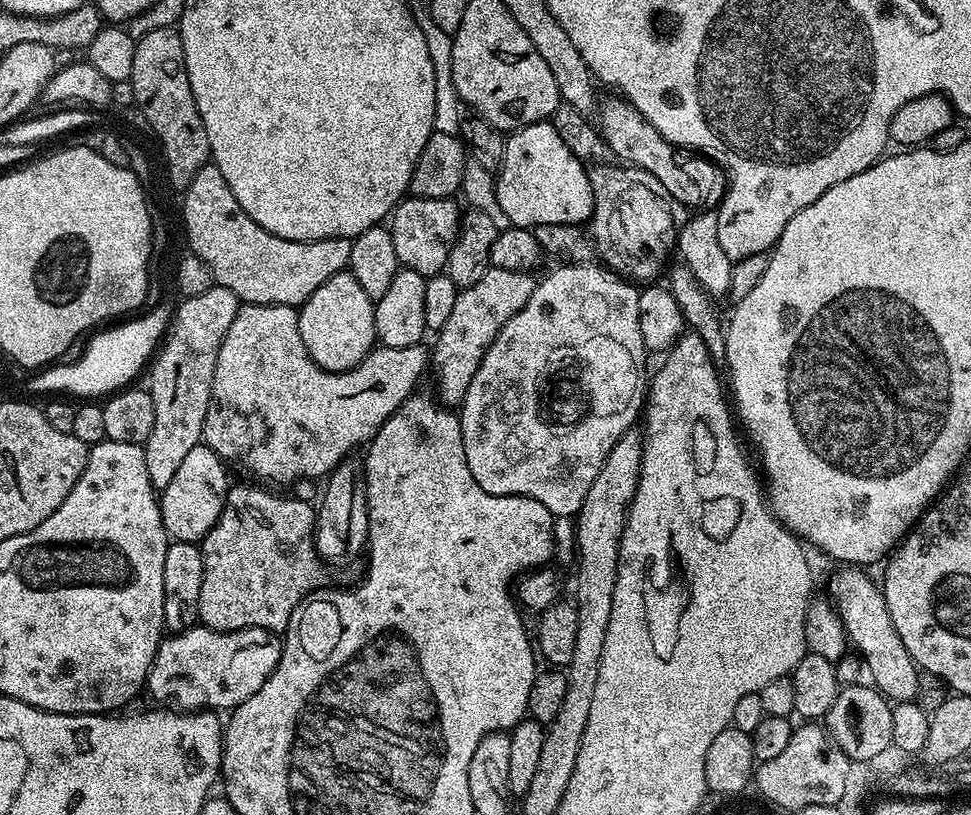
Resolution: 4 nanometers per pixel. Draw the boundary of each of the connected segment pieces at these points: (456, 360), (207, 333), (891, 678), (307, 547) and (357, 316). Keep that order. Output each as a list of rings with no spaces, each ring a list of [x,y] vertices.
[[[489,267],[478,282],[469,288],[461,288],[454,302],[454,310],[438,333],[440,341],[430,352],[430,364],[436,367],[436,388],[440,391],[439,403],[444,406],[456,406],[463,400],[486,350],[498,338],[502,326],[526,306],[530,294],[536,289],[538,280],[532,272],[515,272]]]
[[[213,286],[202,294],[183,297],[174,308],[170,327],[150,364],[152,377],[146,390],[154,402],[154,430],[142,445],[146,474],[150,474],[152,487],[163,490],[170,486],[186,454],[202,443],[206,410],[210,406],[210,390],[214,382],[214,366],[218,362],[218,350],[241,301],[225,288]]]
[[[840,566],[828,580],[830,603],[841,618],[841,624],[850,641],[864,655],[864,664],[872,675],[871,683],[879,688],[889,701],[916,700],[920,672],[912,663],[894,622],[890,622],[890,610],[886,606],[881,585],[867,576],[860,566]]]
[[[246,484],[229,487],[226,494],[226,502],[222,506],[222,514],[218,522],[211,528],[200,544],[200,552],[204,556],[202,566],[202,594],[198,594],[198,610],[200,611],[199,623],[206,628],[212,628],[216,632],[237,632],[243,628],[265,628],[268,632],[283,633],[290,622],[290,614],[298,606],[298,602],[325,587],[324,580],[325,561],[316,550],[314,529],[316,527],[316,508],[309,501],[298,500],[295,495],[275,496],[272,492],[263,492],[260,488],[250,488]]]
[[[351,271],[339,272],[330,278],[330,282],[322,282],[322,286],[318,286],[318,290],[314,290],[314,294],[310,294],[310,298],[299,305],[298,311],[304,348],[310,359],[328,372],[345,372],[362,363],[377,343],[374,301],[366,294],[366,290],[362,290],[362,286],[358,286]]]

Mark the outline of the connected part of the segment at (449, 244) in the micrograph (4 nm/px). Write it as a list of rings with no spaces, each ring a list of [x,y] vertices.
[[[412,196],[400,201],[392,210],[390,231],[394,240],[394,254],[398,254],[403,267],[414,270],[424,277],[441,275],[448,267],[450,250],[454,246],[457,234],[460,233],[461,209],[456,209],[455,199],[439,200],[438,198],[418,198]]]

